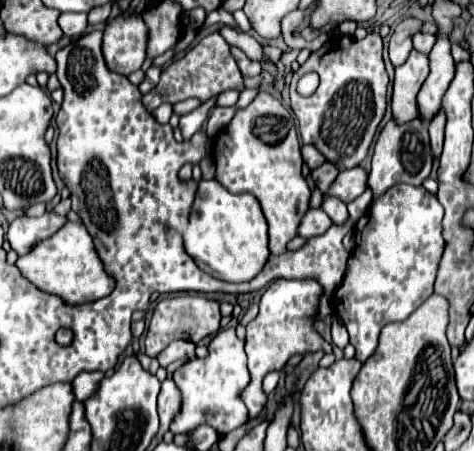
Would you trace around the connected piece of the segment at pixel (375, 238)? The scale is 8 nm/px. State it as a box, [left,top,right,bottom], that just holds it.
[334,184,446,362]

